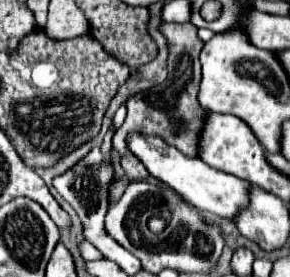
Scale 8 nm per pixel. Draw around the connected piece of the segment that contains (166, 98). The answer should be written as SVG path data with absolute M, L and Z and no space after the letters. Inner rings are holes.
M161 24L159 30L165 34L167 46L169 46L169 56L167 56L169 76L167 76L167 80L161 86L149 88L149 90L143 90L143 92L135 92L125 102L127 118L125 118L125 124L113 136L113 148L117 152L121 152L121 156L123 156L121 158L121 166L125 168L129 178L116 178L111 183L109 191L110 206L116 203L123 195L130 180L145 180L145 178L149 178L145 168L141 168L141 164L137 164L137 160L133 160L125 152L125 132L157 134L167 144L175 144L175 148L179 148L187 156L197 156L193 152L193 132L197 132L197 112L205 112L197 104L197 88L199 88L199 80L201 80L199 52L203 48L203 42L199 40L197 28L193 28L193 24Z

